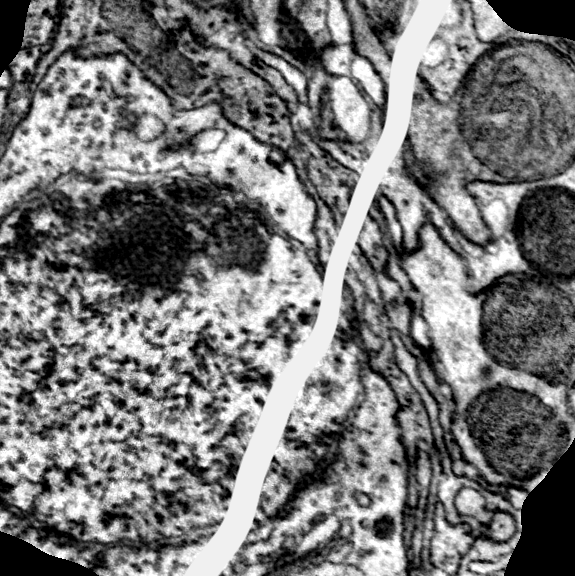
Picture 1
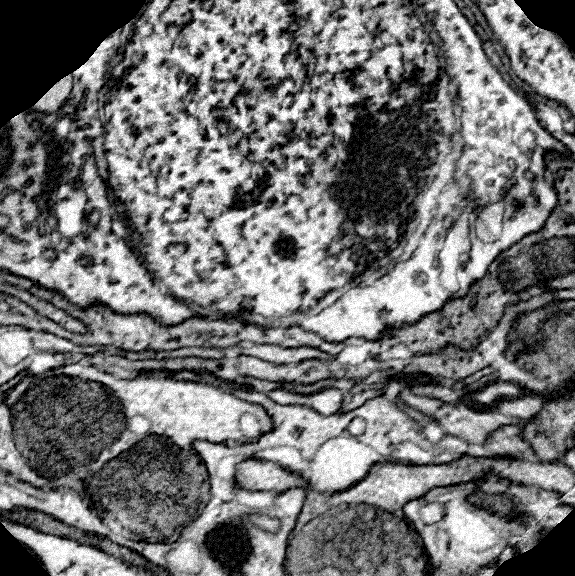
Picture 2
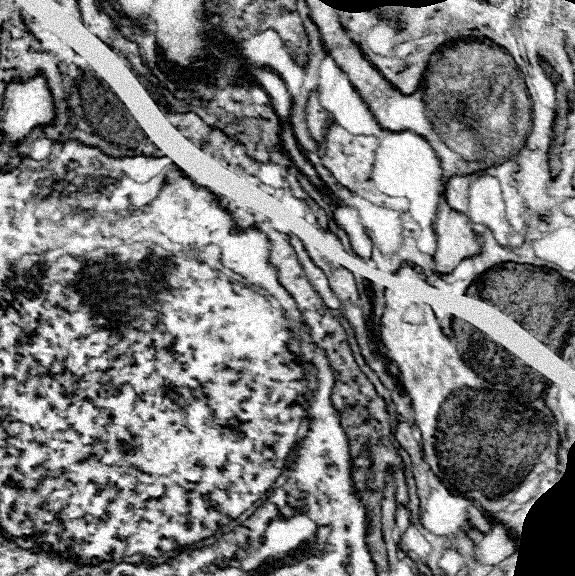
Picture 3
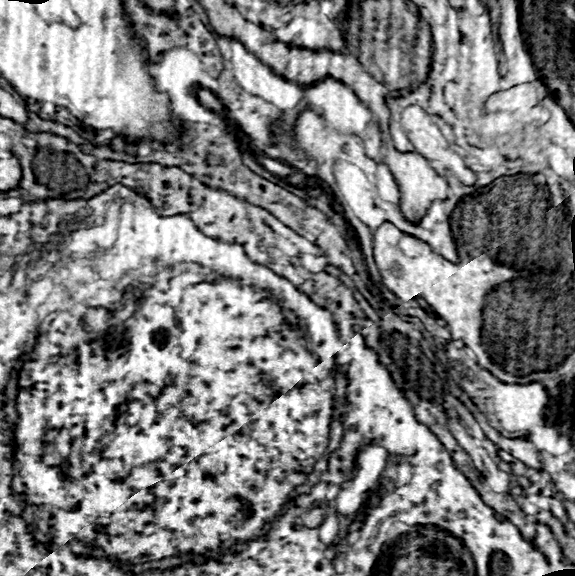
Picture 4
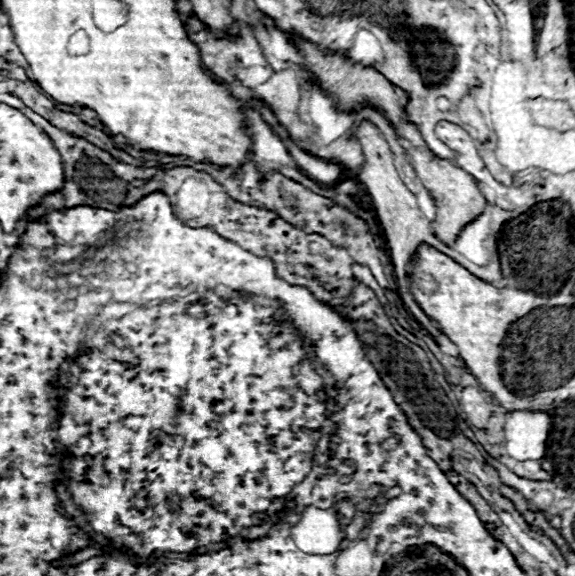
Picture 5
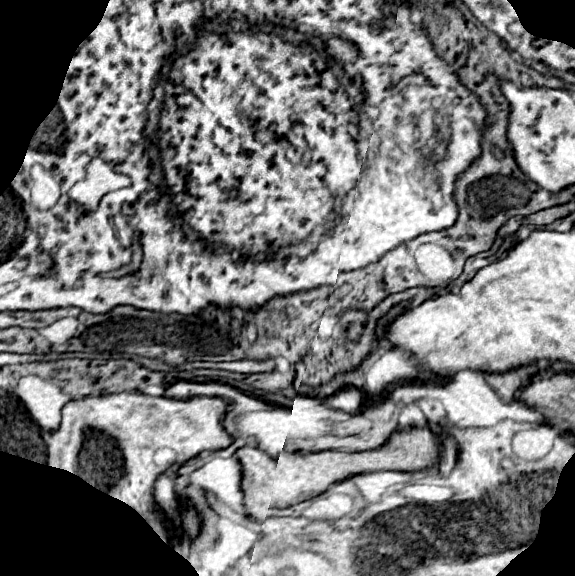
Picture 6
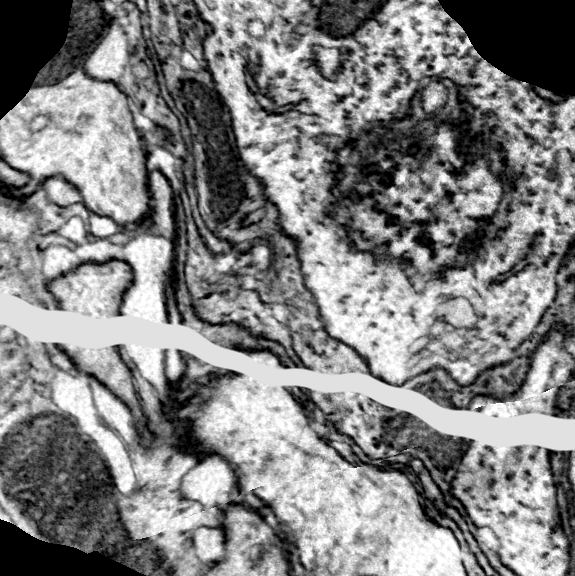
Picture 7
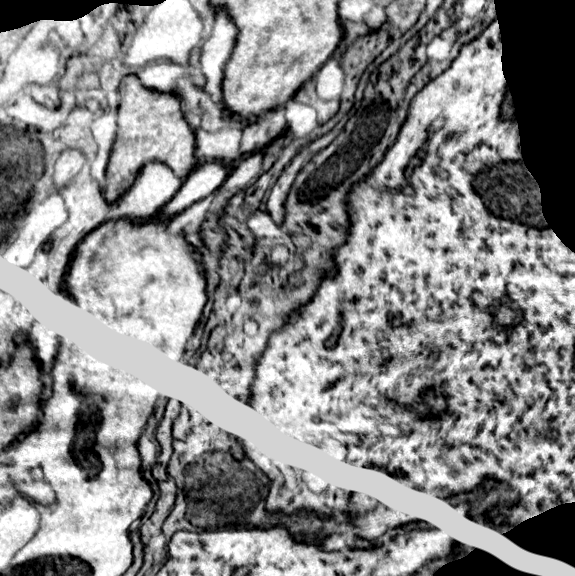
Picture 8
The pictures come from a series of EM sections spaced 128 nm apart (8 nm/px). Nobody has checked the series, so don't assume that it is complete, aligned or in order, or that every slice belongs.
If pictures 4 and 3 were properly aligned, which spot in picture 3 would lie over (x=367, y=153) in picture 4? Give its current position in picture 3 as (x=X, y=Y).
(x=419, y=207)

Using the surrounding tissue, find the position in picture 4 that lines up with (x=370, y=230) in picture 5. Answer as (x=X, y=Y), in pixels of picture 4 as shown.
(x=338, y=223)

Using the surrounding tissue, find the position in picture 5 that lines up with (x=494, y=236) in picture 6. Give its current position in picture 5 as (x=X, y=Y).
(x=138, y=168)

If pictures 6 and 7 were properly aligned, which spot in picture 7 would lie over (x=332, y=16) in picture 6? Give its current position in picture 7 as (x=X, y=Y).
(x=561, y=228)

